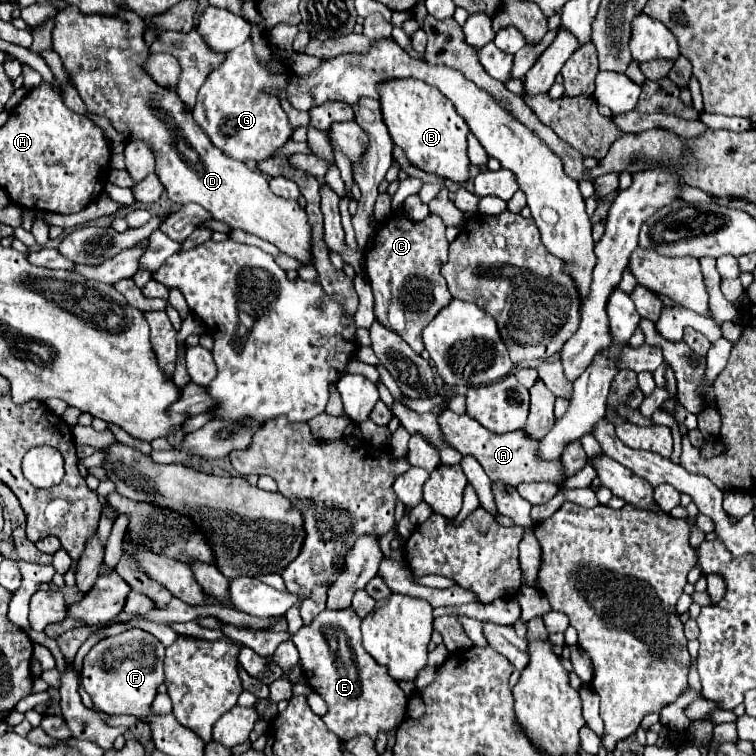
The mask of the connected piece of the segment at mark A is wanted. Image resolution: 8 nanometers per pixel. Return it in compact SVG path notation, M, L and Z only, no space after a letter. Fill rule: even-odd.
M445 409L439 415L439 425L441 425L445 439L459 453L477 457L477 461L483 465L483 469L491 481L505 481L507 485L513 485L513 487L517 487L519 483L525 483L525 481L549 481L555 485L565 481L565 471L563 471L561 459L559 461L539 461L539 455L535 453L535 449L539 449L539 439L531 439L523 429L505 433L505 435L497 435L497 433L483 429L469 415L457 415L451 409Z

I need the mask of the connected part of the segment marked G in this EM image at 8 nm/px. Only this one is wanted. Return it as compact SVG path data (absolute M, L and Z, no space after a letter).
M249 37L243 45L229 51L223 65L207 77L199 89L193 117L209 135L211 143L229 157L239 161L263 161L293 135L289 117L283 111L279 97L269 95L265 89L277 87L283 91L291 85L291 77L293 73L289 69L273 73L269 67L261 65L253 49L253 37Z

